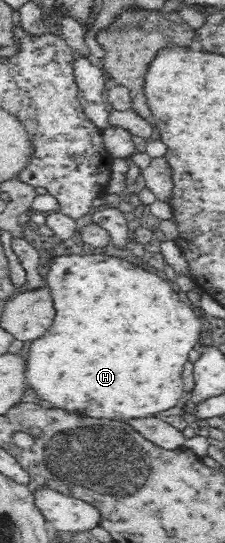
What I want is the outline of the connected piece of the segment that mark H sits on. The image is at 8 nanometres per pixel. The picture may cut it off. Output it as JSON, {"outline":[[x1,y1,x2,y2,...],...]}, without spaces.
{"outline":[[71,253,56,257,55,262,49,265,49,272,45,279,46,286,52,294,56,315,53,325,47,330,47,333,31,341,28,347,31,351,29,351,27,377,29,377,31,389,35,389,39,393,39,397,49,401,53,407,65,407,69,411,83,411,85,415,91,415,91,417,117,417,117,413,119,413,119,415,127,415,127,419,123,419,123,421,128,421,129,418,144,418,157,415,161,411,175,407,184,393,181,375,186,366,187,357,189,357,191,349,197,345,197,341,203,335,204,329,199,316,195,314,193,309,189,308,189,305,185,305,181,301,181,295,173,289,173,285,167,280,161,279,159,275,151,273,151,271,146,271,141,267,137,267,137,265,133,265,131,261,121,259,117,254,85,255,81,253,76,255]]}

